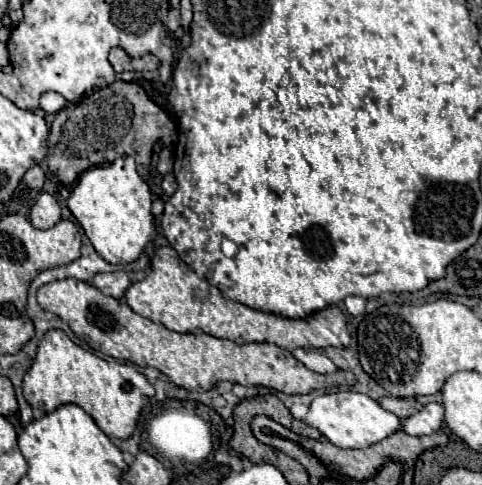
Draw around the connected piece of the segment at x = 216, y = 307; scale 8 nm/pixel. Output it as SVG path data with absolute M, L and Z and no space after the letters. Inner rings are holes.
M161 246L151 262L151 272L145 280L135 282L125 292L127 304L155 324L163 324L175 332L205 332L215 338L227 338L237 344L245 342L267 342L277 344L289 352L295 348L329 348L349 346L351 336L347 330L347 318L337 306L329 306L303 320L289 320L275 314L265 314L239 302L225 298L217 288L209 286L207 280L199 278L171 246Z

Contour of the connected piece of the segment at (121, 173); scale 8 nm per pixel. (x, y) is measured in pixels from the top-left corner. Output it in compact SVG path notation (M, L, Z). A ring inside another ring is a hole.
M121 156L113 164L85 170L73 186L67 206L83 226L99 256L109 264L135 262L157 234L151 214L151 190L137 174L137 164L131 156Z

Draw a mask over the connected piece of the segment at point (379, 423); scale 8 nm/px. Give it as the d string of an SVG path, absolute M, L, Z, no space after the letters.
M333 392L317 396L311 402L311 410L305 418L305 422L313 428L317 428L331 444L339 448L367 448L371 444L381 442L383 438L395 434L401 428L401 420L379 406L379 402L371 400L367 394L359 392Z

